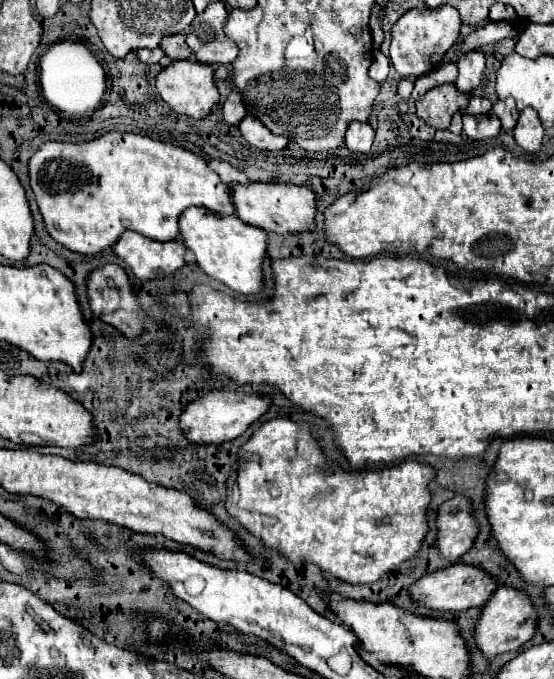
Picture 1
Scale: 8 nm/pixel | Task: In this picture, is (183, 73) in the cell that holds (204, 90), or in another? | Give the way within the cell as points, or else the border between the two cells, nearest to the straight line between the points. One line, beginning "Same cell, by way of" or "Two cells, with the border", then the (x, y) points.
Same cell, by way of (200, 91)

